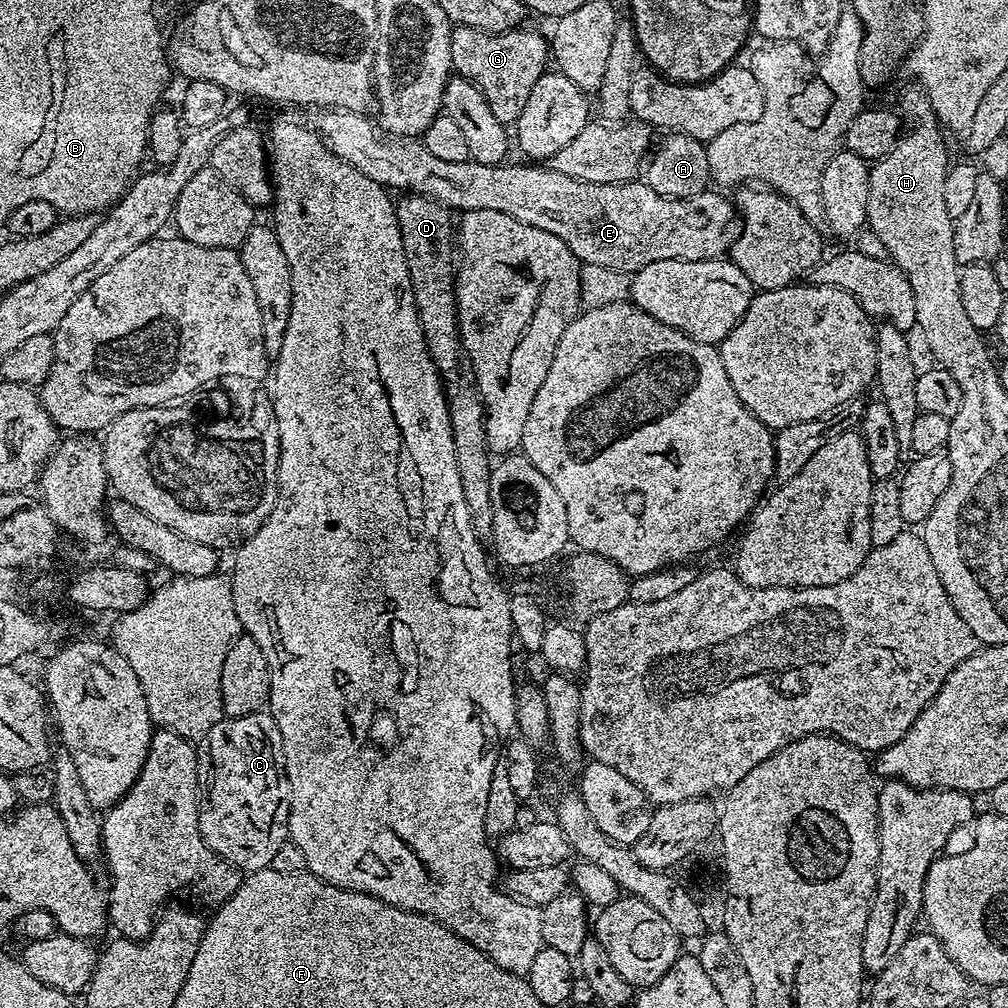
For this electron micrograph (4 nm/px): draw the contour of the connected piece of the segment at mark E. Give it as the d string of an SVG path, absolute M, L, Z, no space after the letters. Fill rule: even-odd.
M330 108L319 113L320 125L318 131L320 139L334 154L338 154L338 158L342 158L342 162L350 162L350 166L354 166L354 170L358 170L362 174L366 174L366 178L370 178L374 182L384 185L389 190L395 188L408 188L409 193L419 194L421 196L429 196L431 200L436 200L439 204L443 204L449 210L457 210L461 213L470 210L498 210L498 214L510 214L510 218L518 218L518 222L526 222L526 226L534 226L538 230L546 230L550 234L554 234L558 238L562 238L562 242L566 242L568 249L576 255L576 259L585 264L594 264L596 266L606 266L607 268L616 268L619 272L633 273L638 271L642 266L646 266L650 262L662 262L666 258L674 258L675 260L714 260L725 255L726 249L729 247L729 237L724 237L728 232L728 223L734 220L734 204L731 199L728 200L720 192L712 192L713 190L705 190L694 194L685 200L679 200L673 196L663 196L654 191L647 184L639 179L626 180L623 184L595 184L594 182L582 182L578 178L570 178L566 174L560 174L558 170L554 170L550 166L541 166L536 162L523 162L524 164L512 164L513 162L505 162L502 164L483 164L477 160L469 158L466 162L446 162L442 158L430 154L430 150L424 148L423 139L414 136L405 136L397 134L395 131L389 130L379 123L367 120L364 112L351 112L345 108Z

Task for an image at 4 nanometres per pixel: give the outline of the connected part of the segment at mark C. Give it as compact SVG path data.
M264 710L245 716L229 716L211 728L206 743L212 781L206 784L206 799L200 810L200 833L209 852L215 852L245 873L254 874L269 867L274 854L290 840L288 819L292 809L292 787L284 765L284 743L278 722Z

